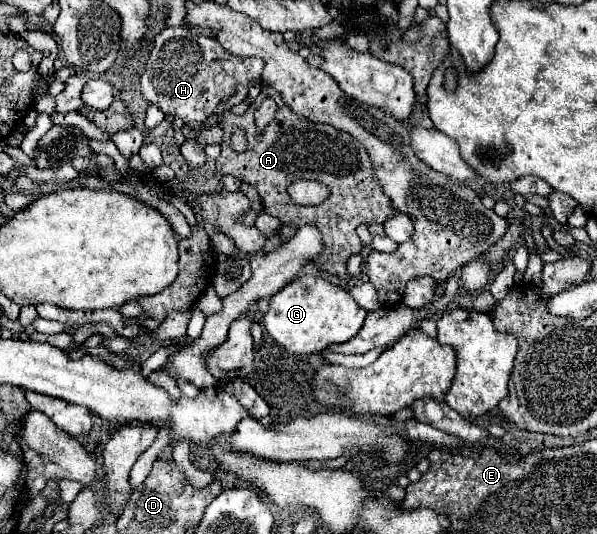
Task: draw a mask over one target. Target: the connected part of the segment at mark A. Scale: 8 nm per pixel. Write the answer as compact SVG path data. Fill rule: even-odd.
M262 88L260 96L250 104L250 108L242 114L242 116L236 116L232 112L224 112L222 114L222 120L220 120L220 128L224 130L224 140L222 140L222 152L220 152L220 158L218 158L218 172L220 174L232 174L236 176L238 180L242 182L248 182L252 186L256 186L258 194L262 196L262 206L268 214L276 216L282 224L286 222L292 222L296 224L298 228L302 224L316 224L324 236L324 252L320 252L320 256L314 260L322 270L330 272L330 274L338 274L342 278L348 278L348 272L346 272L346 260L352 256L352 254L360 254L362 250L362 244L360 244L360 238L356 236L356 228L358 224L384 224L384 220L394 212L392 208L392 202L388 200L388 196L384 196L384 190L380 188L380 184L376 182L374 178L374 164L366 152L366 148L354 138L350 136L348 132L342 132L342 130L336 130L328 124L316 124L316 122L310 122L298 114L294 114L280 98L280 94L274 90L274 88ZM270 96L276 100L278 104L278 112L274 116L274 120L266 126L266 132L262 136L262 140L256 140L256 124L254 124L254 112L258 110L260 102ZM242 128L246 132L246 140L248 140L248 148L246 152L236 152L232 150L230 146L230 138L232 134ZM302 178L308 178L308 180L318 180L318 182L324 182L326 186L330 186L332 194L328 200L324 200L322 204L318 206L300 206L296 204L286 188L294 182L294 180L302 180Z

